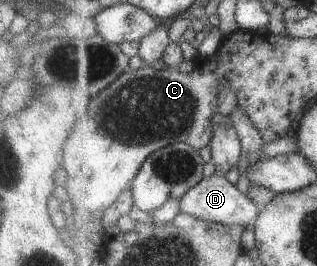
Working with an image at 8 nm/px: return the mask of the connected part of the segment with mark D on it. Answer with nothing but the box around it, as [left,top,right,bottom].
[179,174,261,227]

